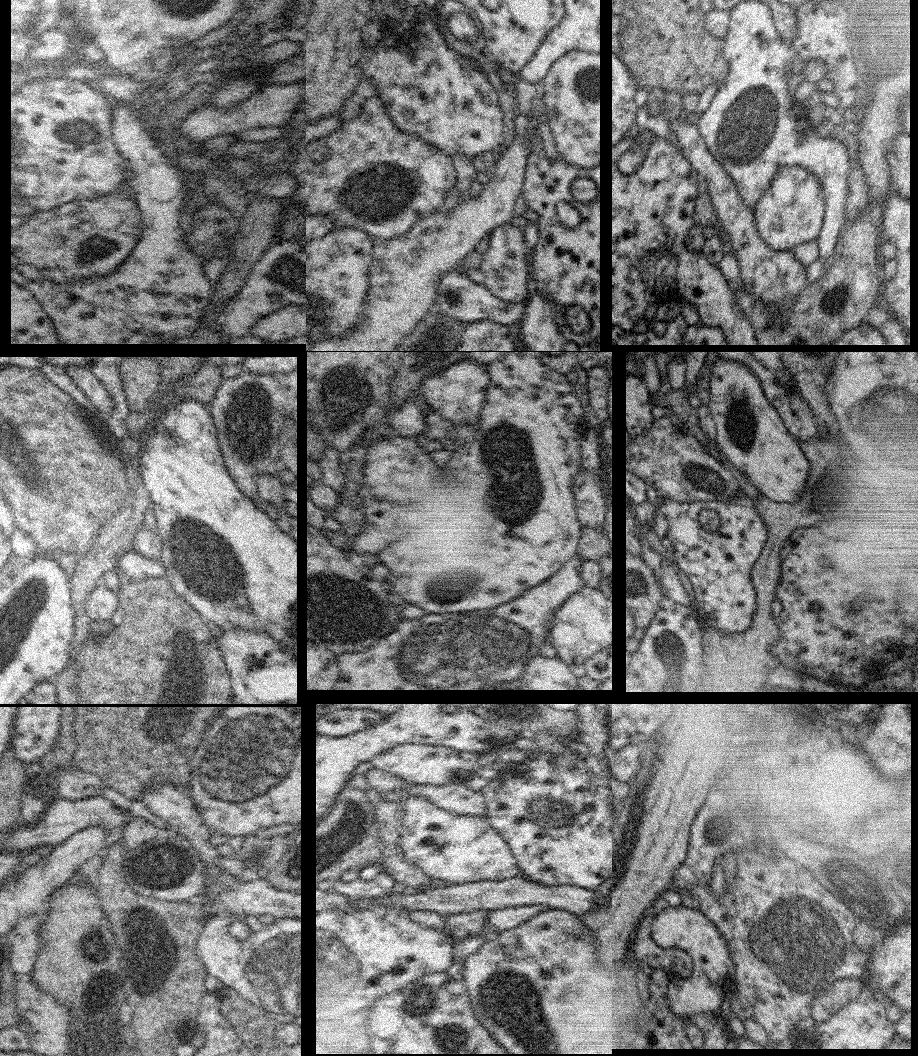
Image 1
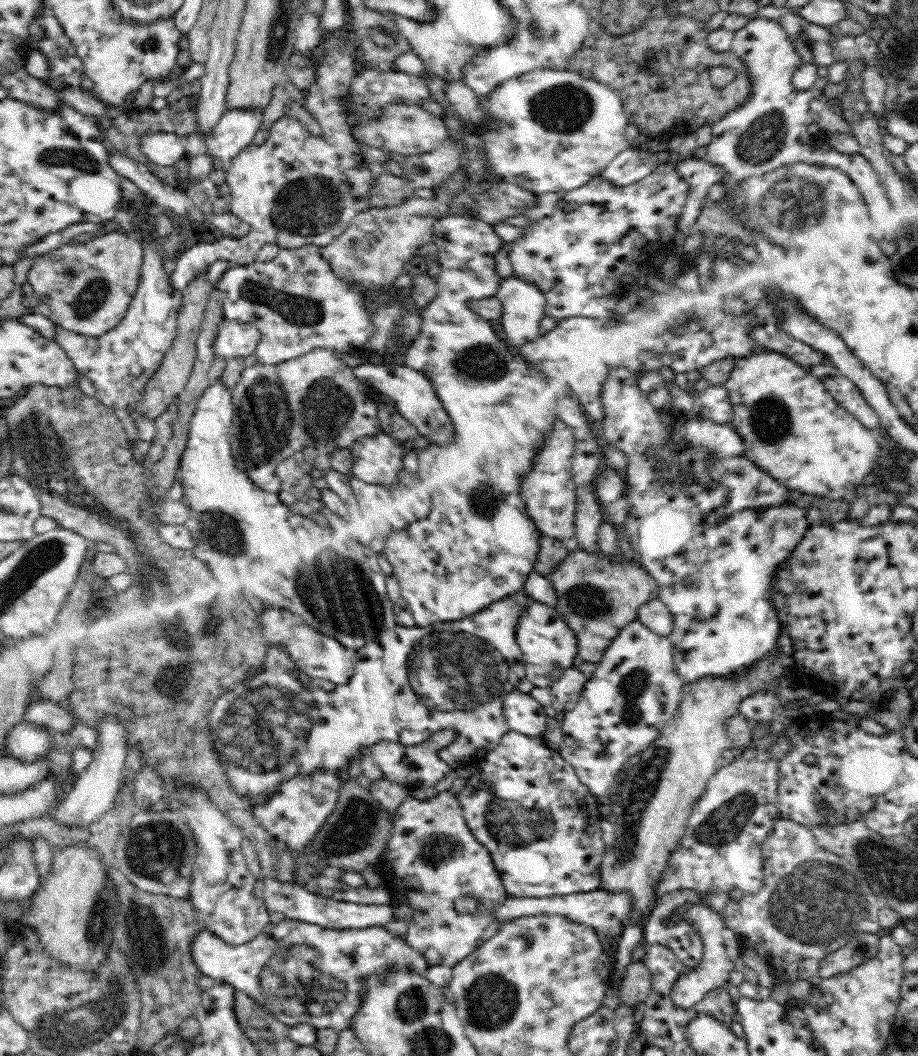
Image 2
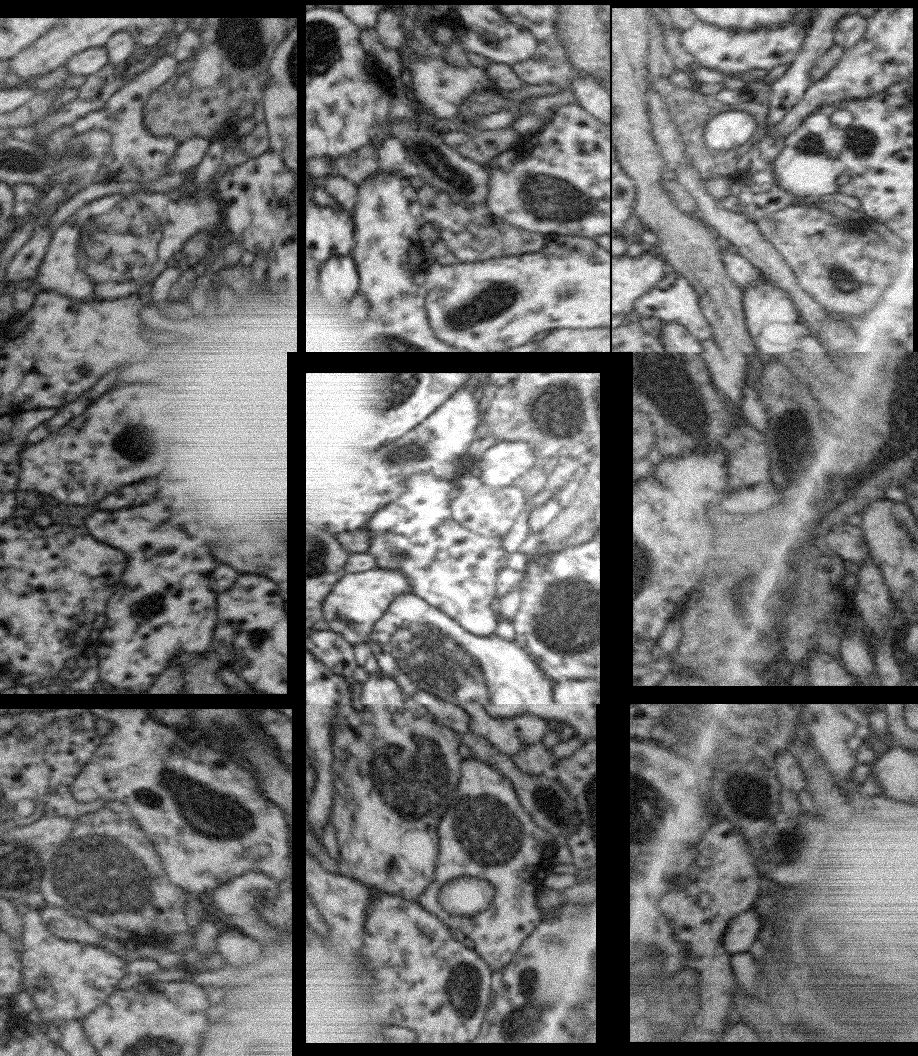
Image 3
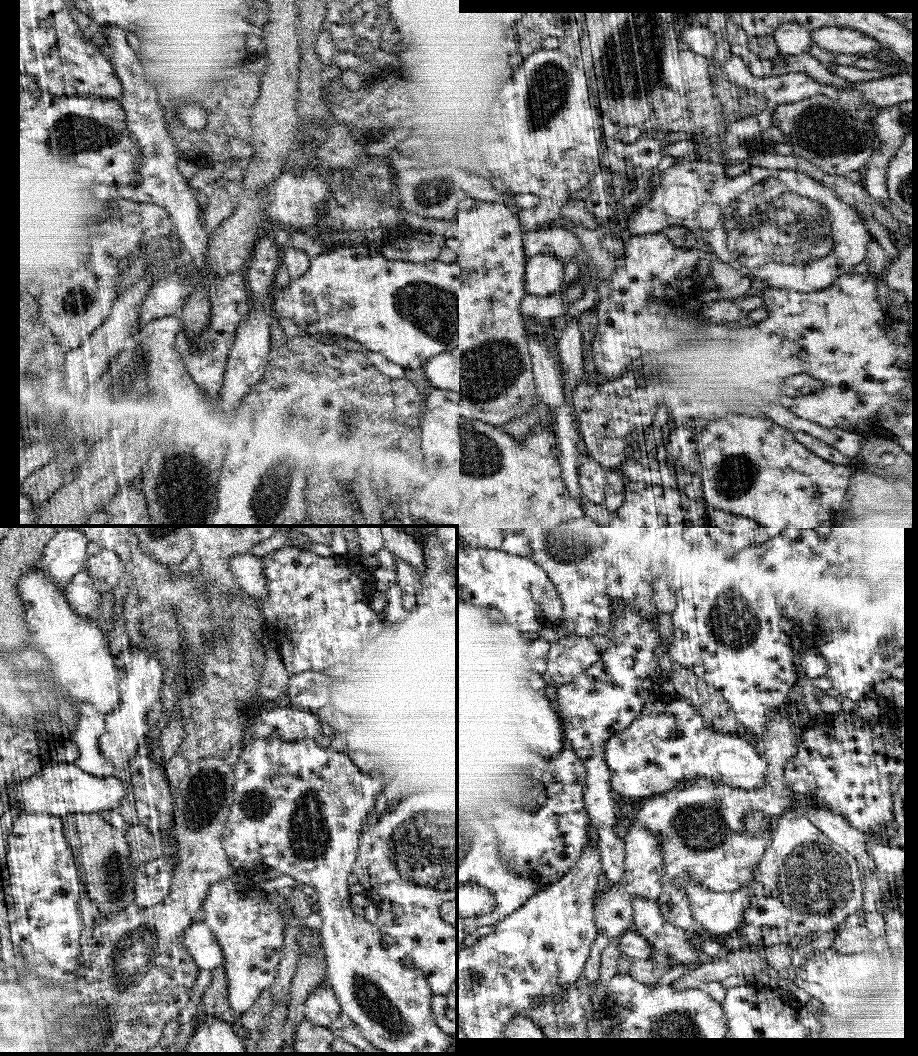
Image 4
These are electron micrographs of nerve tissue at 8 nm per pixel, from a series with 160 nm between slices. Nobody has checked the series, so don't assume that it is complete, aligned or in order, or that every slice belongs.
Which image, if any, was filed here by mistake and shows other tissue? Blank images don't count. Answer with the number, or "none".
none

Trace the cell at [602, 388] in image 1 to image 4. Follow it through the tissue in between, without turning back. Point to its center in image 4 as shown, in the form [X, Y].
[606, 413]

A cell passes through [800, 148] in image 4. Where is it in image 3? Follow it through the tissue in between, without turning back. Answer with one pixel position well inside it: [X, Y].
[13, 161]

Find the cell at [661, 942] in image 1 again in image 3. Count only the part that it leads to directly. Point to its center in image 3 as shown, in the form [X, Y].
[237, 947]

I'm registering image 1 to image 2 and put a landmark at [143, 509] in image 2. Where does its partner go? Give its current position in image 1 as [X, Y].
[127, 524]

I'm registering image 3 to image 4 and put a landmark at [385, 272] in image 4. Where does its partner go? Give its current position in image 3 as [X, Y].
[520, 266]

